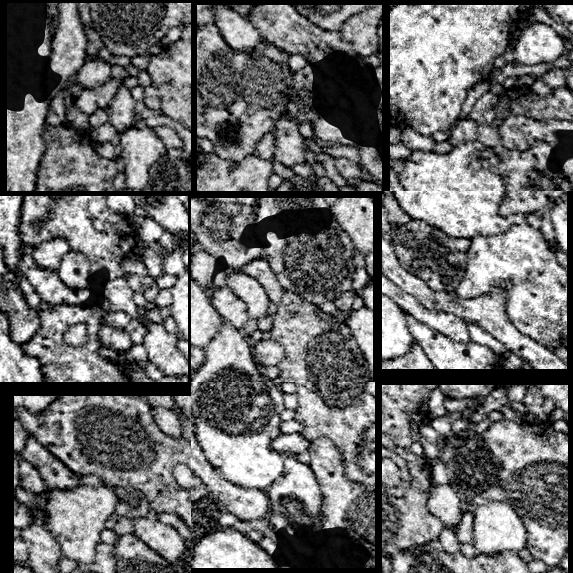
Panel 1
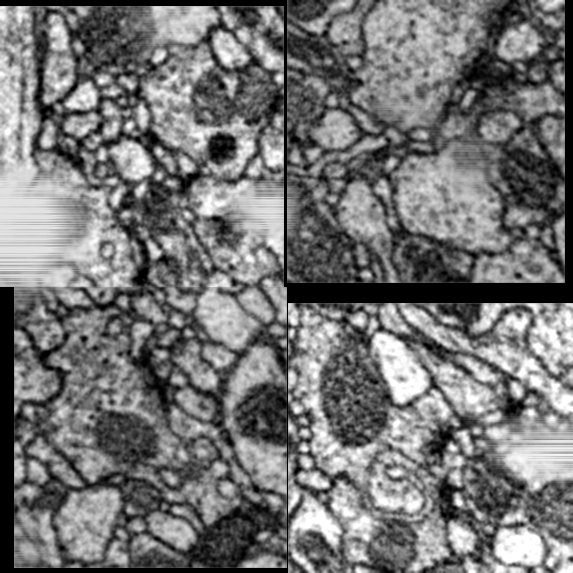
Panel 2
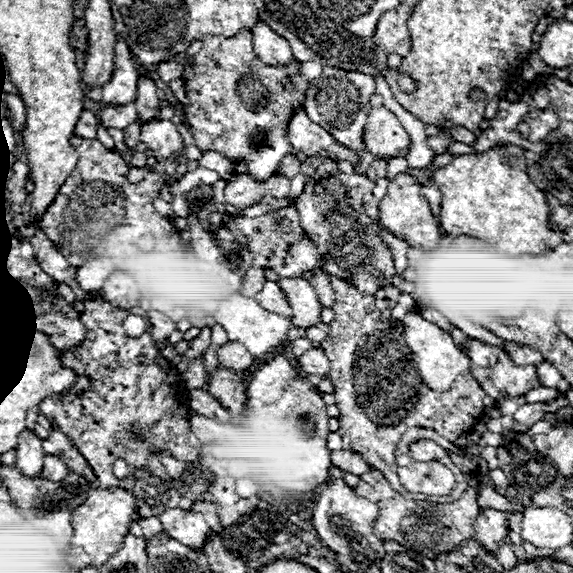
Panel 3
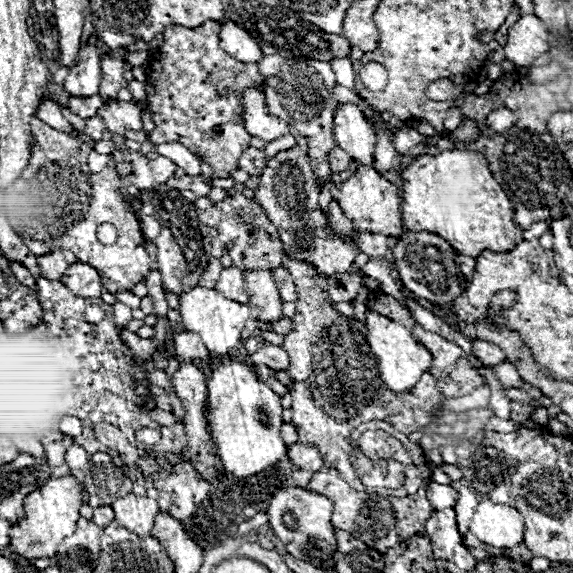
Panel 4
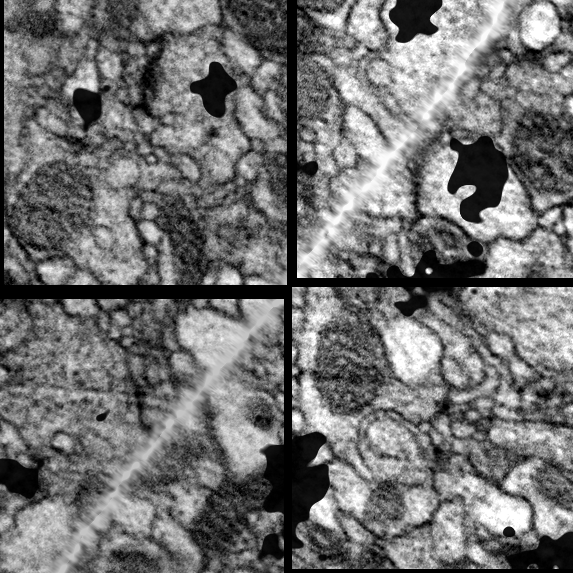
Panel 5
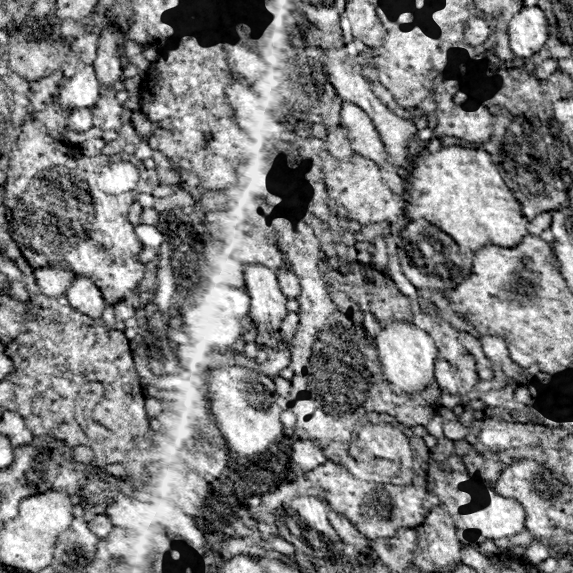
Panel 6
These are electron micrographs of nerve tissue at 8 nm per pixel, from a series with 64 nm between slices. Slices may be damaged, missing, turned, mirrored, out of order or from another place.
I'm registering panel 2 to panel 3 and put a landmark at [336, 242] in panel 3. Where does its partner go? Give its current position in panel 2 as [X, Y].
[293, 242]

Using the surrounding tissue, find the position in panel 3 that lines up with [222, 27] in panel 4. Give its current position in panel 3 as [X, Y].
[256, 37]

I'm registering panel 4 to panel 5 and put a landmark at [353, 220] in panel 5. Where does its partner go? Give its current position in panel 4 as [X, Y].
[342, 236]

